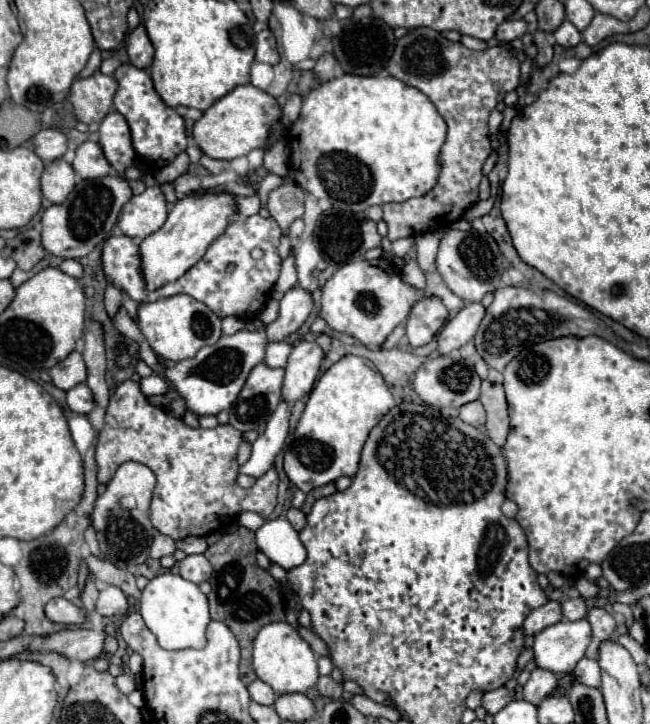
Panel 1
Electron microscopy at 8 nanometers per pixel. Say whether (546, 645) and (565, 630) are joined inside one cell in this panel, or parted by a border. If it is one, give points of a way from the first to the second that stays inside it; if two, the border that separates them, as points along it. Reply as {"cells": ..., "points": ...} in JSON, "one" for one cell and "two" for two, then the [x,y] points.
{"cells":"one","points":[[550,634]]}

